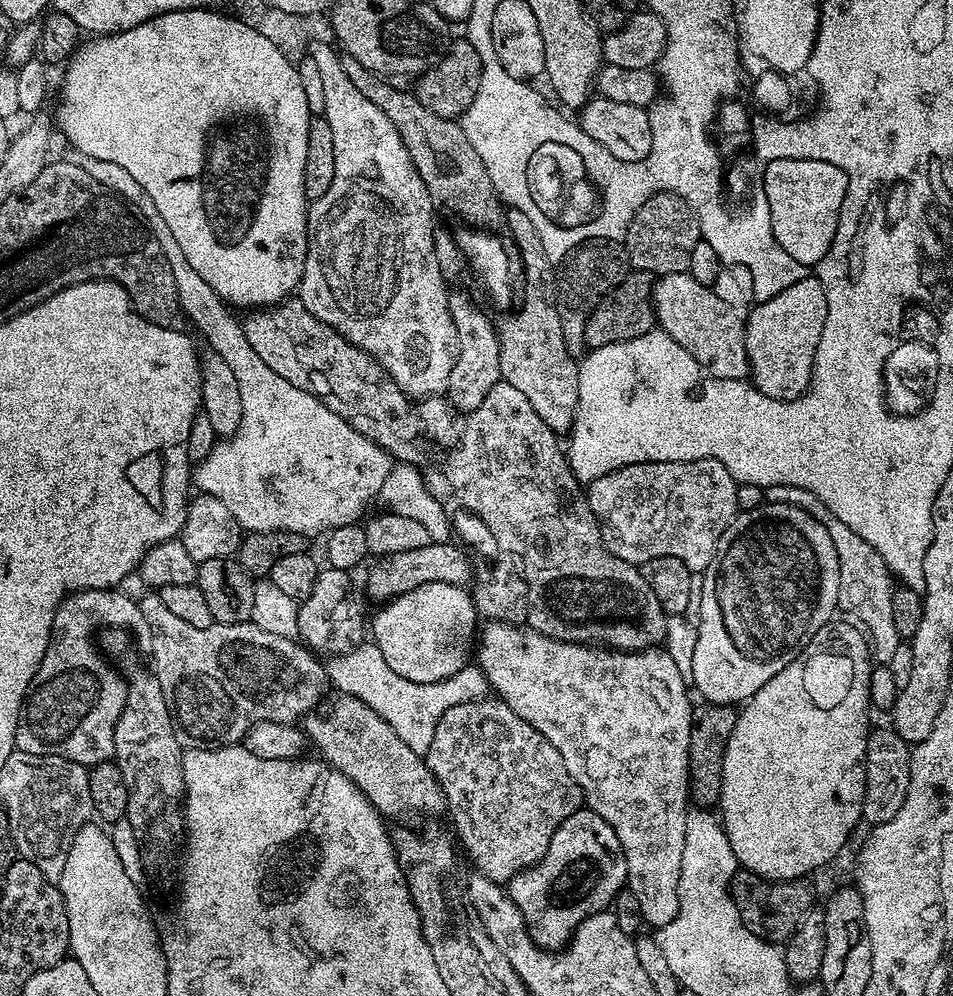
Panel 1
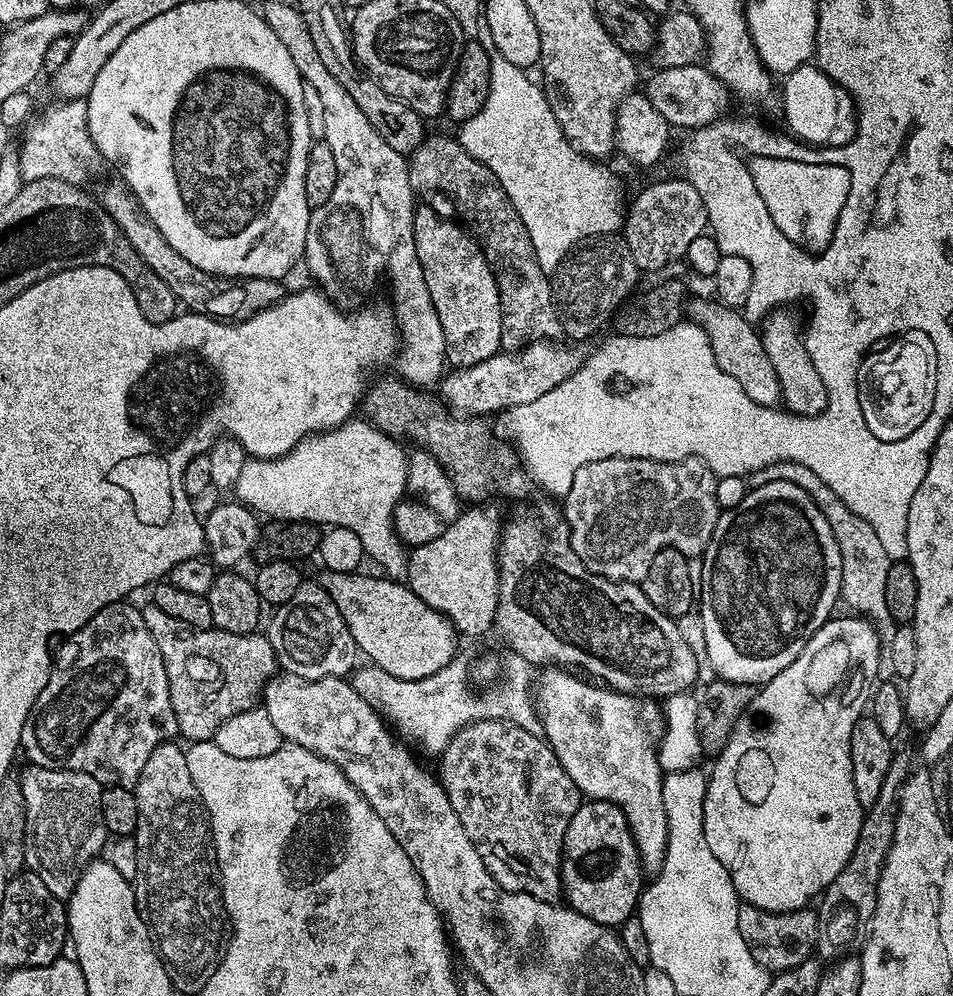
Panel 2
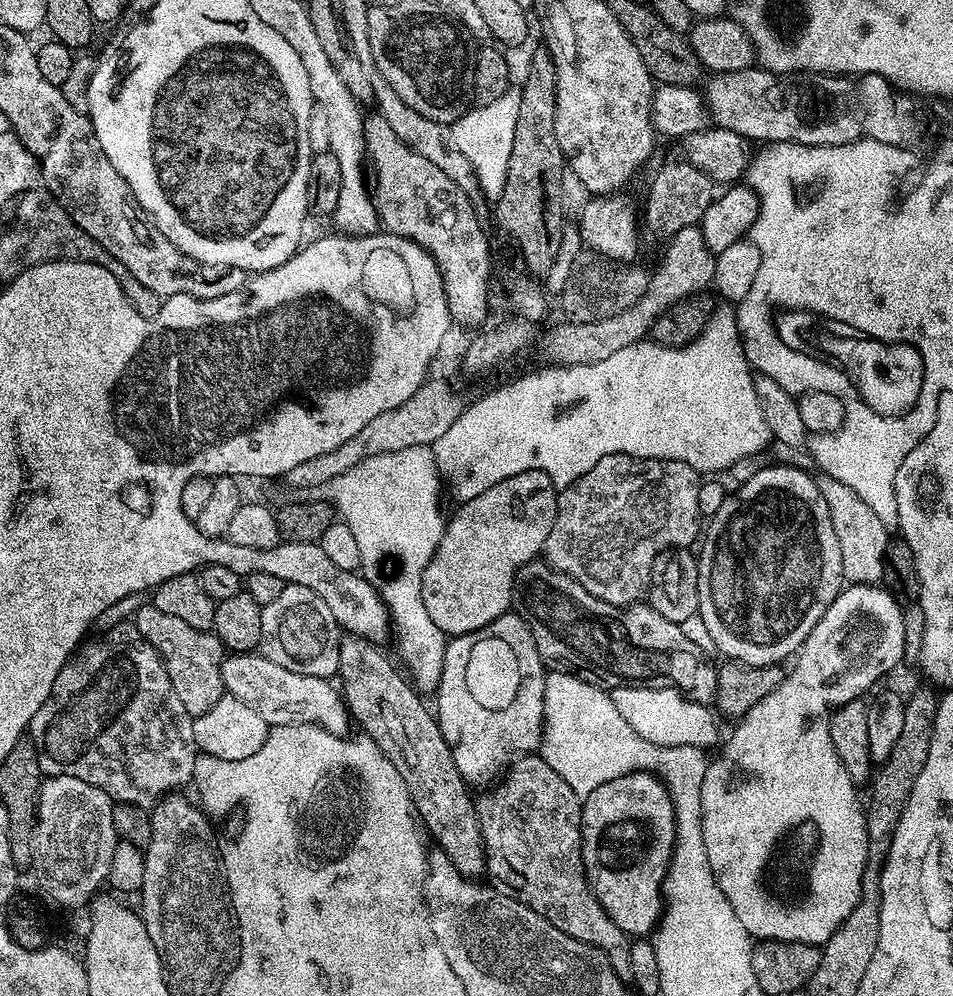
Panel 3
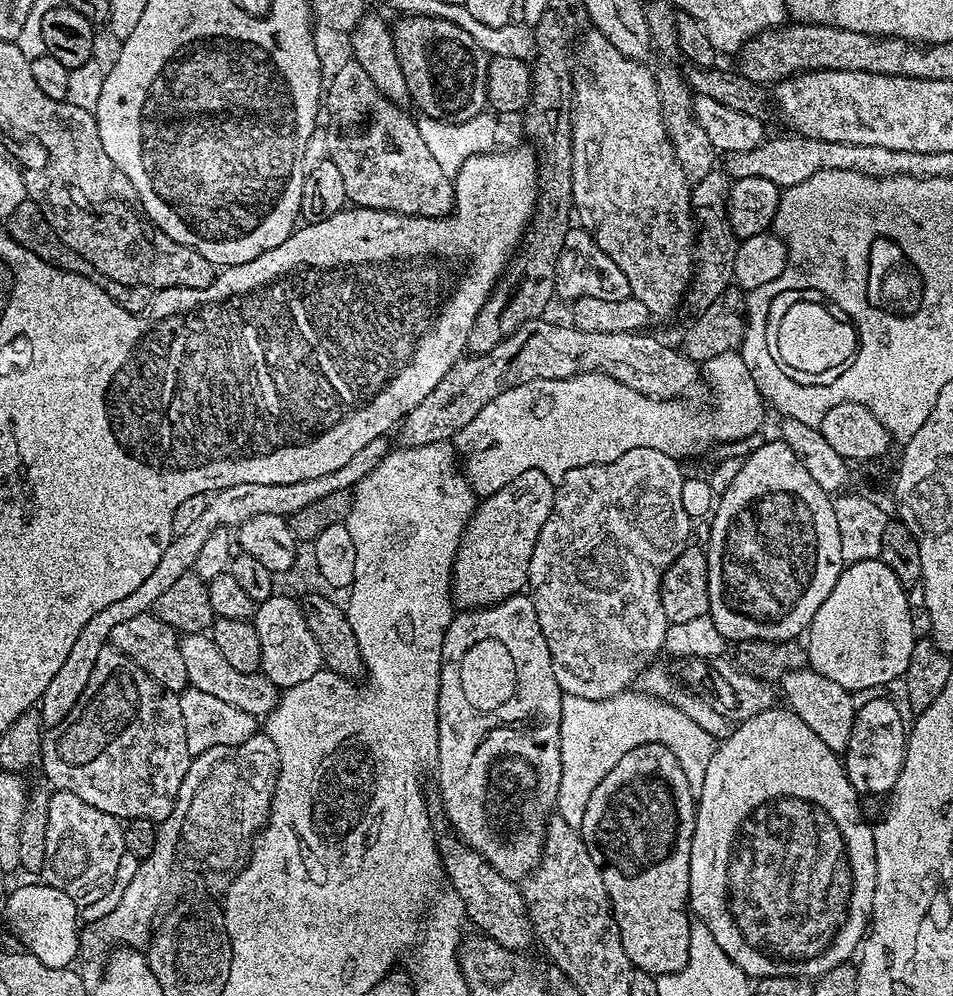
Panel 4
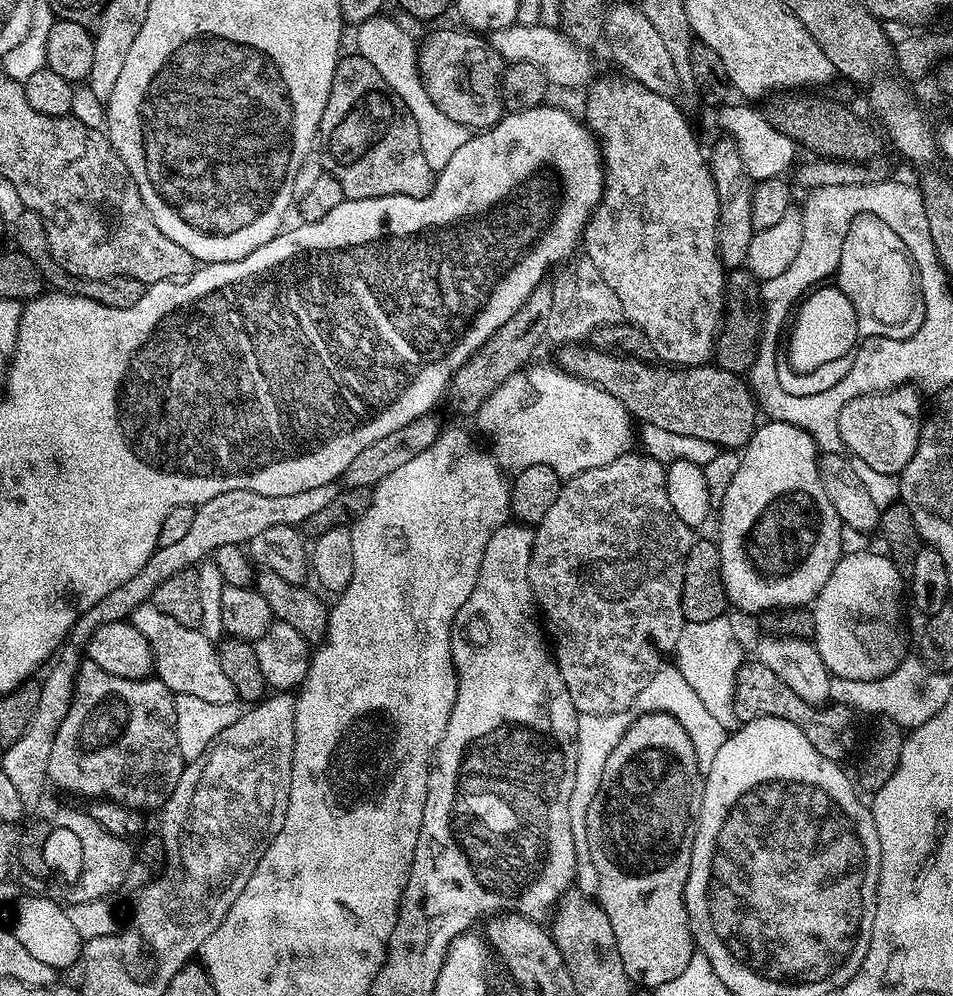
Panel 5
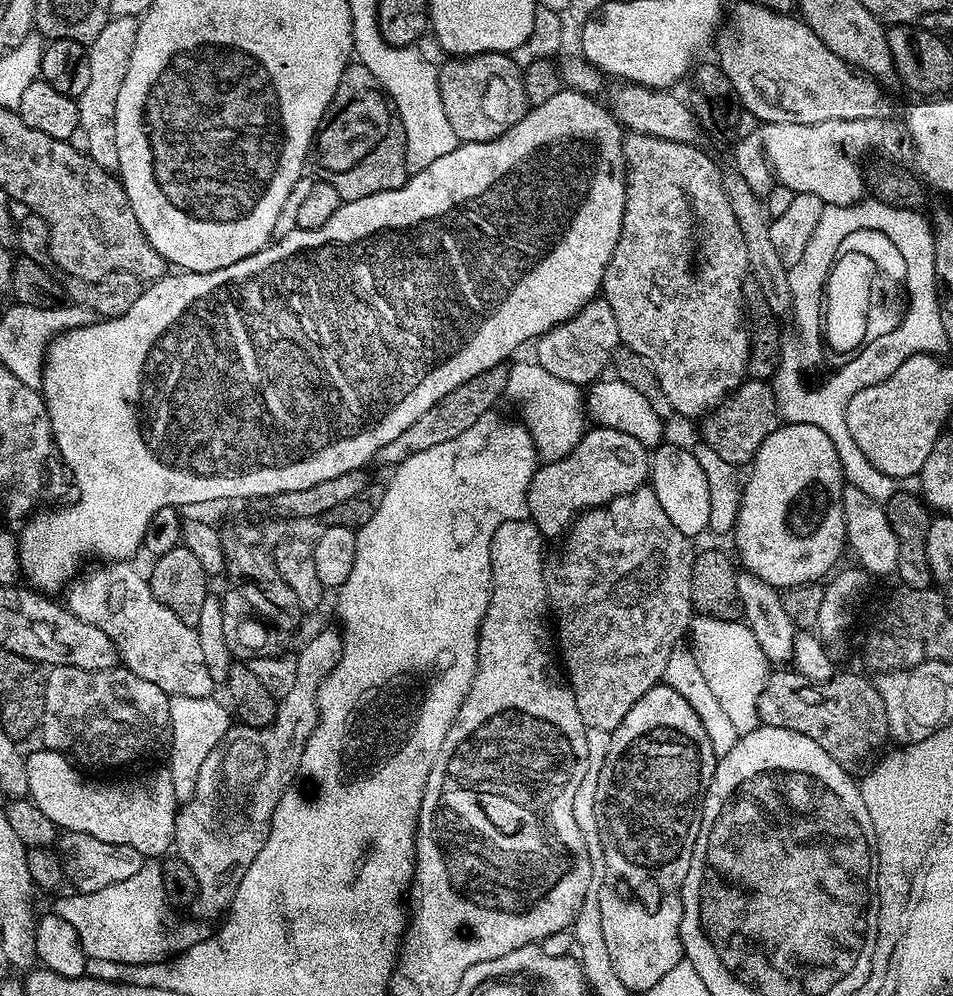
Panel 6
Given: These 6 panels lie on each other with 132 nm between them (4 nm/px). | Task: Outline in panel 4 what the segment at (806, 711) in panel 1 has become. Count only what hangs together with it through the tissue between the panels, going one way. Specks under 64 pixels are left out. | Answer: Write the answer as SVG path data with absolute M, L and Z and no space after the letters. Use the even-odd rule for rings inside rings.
M879 559L854 562L845 567L834 590L830 590L830 598L818 606L818 614L814 614L806 633L808 662L812 669L825 674L856 672L857 678L868 680L872 688L879 684L892 684L895 680L897 683L903 677L906 666L910 666L910 654L916 642L911 628L908 592L900 585L898 578L894 578L894 570ZM773 706L767 708L764 712L759 712L757 716L749 716L741 719L728 733L728 736L721 739L716 745L716 753L710 761L710 766L706 766L706 779L702 782L702 790L698 794L696 802L696 825L694 826L694 838L690 846L690 886L688 887L688 902L691 911L707 926L710 934L714 934L714 938L718 942L718 946L722 946L722 950L726 950L726 954L734 961L734 963L744 971L750 978L756 980L764 980L768 976L799 976L801 978L819 978L827 974L830 970L834 970L834 966L849 963L857 955L856 947L861 947L862 941L865 939L866 933L870 927L872 918L872 903L874 902L874 886L876 885L876 847L874 846L874 838L872 837L873 825L864 821L864 816L860 813L861 797L850 784L841 757L837 753L830 750L830 746L826 746L826 742L822 742L822 738L818 738L818 734L814 734L814 730L810 730L810 726L806 726L806 722L802 722L802 718L798 718L787 707Z

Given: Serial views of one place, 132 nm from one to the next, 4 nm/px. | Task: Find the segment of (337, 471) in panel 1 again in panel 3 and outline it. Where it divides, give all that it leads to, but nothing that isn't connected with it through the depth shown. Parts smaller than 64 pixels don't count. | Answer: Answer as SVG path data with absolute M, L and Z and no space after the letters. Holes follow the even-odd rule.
M409 446L407 450L394 450L390 454L378 454L361 460L352 469L329 481L326 492L327 499L334 505L339 519L346 526L350 526L350 531L358 542L358 551L362 553L359 571L384 599L386 615L394 629L394 636L396 632L396 648L404 659L403 667L407 675L414 681L417 692L435 693L442 678L442 662L448 640L446 633L434 626L430 614L426 611L426 605L422 602L422 574L430 558L434 558L438 542L442 542L446 512L440 509L442 481L432 457L431 447Z

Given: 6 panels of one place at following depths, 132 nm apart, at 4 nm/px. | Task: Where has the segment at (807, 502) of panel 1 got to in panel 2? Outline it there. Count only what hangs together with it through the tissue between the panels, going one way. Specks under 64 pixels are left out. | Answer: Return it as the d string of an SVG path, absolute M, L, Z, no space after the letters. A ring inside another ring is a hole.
M782 462L759 468L747 476L746 483L749 489L754 489L766 482L782 482L783 480L794 482L794 486L802 486L802 490L806 490L806 494L810 494L810 498L818 506L818 510L822 510L822 514L826 514L826 522L830 522L830 530L834 530L834 542L838 542L838 550L842 554L840 595L843 603L848 603L852 607L849 609L853 613L872 621L880 636L879 662L875 675L877 683L895 681L897 670L895 663L891 661L889 642L894 638L898 625L890 617L886 607L886 574L890 561L886 549L882 547L882 542L878 539L878 534L874 534L874 530L870 526L870 522L866 522L866 518L854 514L854 510L850 510L850 506L846 506L846 502L842 502L842 498L838 498L838 494L834 494L834 490L830 490L830 486L826 486L826 482L822 482L822 478L818 478L818 474L814 474L814 470L810 470L810 466L802 466L802 462Z

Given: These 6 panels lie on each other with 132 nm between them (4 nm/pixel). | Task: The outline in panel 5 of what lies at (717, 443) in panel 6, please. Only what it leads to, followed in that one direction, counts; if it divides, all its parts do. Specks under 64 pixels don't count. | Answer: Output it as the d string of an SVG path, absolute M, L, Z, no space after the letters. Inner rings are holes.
M564 346L559 352L558 367L563 372L599 384L603 392L618 398L628 415L641 425L659 426L673 434L686 434L686 438L702 438L705 442L714 442L720 450L743 449L756 433L758 401L743 375L727 372L711 363L698 368L643 364L643 359L591 346Z

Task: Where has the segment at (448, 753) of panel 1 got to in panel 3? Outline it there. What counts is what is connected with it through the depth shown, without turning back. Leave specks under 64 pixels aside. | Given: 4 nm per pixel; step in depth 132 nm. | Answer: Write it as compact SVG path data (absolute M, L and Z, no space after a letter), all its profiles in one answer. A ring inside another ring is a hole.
M529 754L513 760L503 773L502 783L496 790L493 796L484 796L481 800L479 797L478 800L486 872L489 877L492 875L496 879L495 887L502 894L522 902L546 918L546 922L562 930L562 934L592 948L599 948L608 957L614 971L627 973L630 937L618 930L614 922L610 922L610 914L602 910L591 884L584 876L584 845L580 839L581 797L576 796L574 790L570 790L570 786L566 786L566 782L554 774L554 770L550 770L550 766L539 754Z

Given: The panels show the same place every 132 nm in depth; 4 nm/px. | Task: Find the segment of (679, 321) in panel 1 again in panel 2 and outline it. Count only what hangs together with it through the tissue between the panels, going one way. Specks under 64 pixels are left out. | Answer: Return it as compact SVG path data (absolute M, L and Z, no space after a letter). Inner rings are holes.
M696 300L693 304L691 301L690 320L706 330L718 366L722 366L722 370L726 370L726 374L730 374L730 378L734 378L754 402L767 408L777 407L782 400L782 386L778 384L778 373L766 355L766 346L760 341L760 332L752 329L755 328L753 321L747 320L743 311L709 300Z

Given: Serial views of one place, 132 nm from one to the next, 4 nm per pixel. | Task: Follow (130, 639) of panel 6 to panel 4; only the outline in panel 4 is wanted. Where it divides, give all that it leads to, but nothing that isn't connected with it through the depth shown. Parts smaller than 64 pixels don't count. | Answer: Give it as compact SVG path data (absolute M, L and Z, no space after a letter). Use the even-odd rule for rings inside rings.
M189 632L179 637L182 662L186 662L186 674L189 685L206 694L214 694L214 698L222 698L222 702L230 702L230 706L238 706L238 710L246 710L246 714L257 718L268 715L276 706L278 689L270 678L260 672L243 672L234 670L226 658L214 646L211 635L203 632Z

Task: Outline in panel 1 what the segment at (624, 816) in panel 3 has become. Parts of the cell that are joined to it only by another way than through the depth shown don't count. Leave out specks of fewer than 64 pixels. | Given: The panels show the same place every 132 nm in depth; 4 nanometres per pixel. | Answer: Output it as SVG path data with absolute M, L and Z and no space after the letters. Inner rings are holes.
M581 806L577 812L570 814L570 818L566 818L566 822L562 822L562 826L558 826L558 830L554 830L554 838L550 838L550 846L544 857L534 866L522 870L513 880L507 881L506 894L524 916L524 924L536 947L560 950L571 941L583 920L611 909L617 894L627 883L626 854L622 850L622 842L618 842L618 834L614 834L606 818L587 806Z

